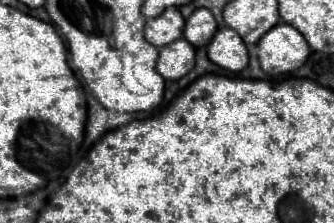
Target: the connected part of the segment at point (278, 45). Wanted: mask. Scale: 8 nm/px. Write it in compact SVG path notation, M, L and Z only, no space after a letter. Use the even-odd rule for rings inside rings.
M279 22L263 34L253 52L259 56L261 68L265 72L285 74L301 68L311 52L311 46L297 28Z

